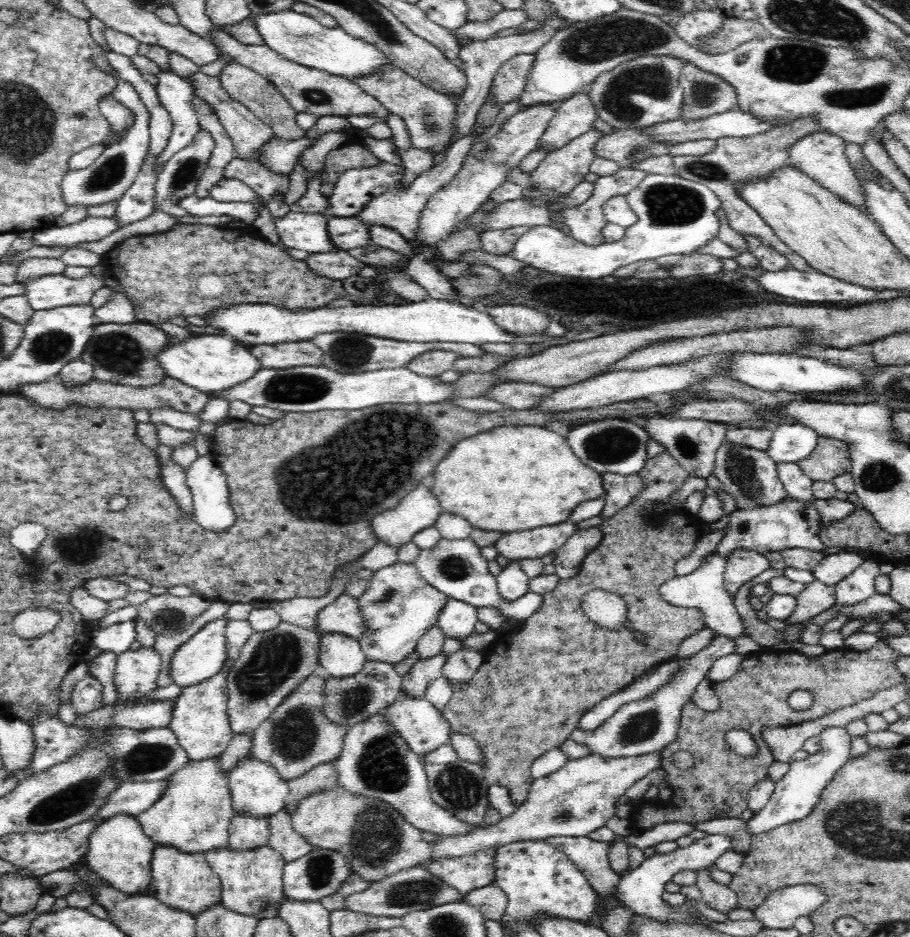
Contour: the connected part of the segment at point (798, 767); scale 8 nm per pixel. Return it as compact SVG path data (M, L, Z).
M826 727L819 737L822 744L820 752L810 755L810 758L802 762L792 762L788 773L775 783L775 791L768 804L760 812L754 813L750 820L747 820L746 825L750 833L768 832L782 824L804 820L814 811L817 803L820 802L824 788L832 782L834 776L851 758L851 737L846 727Z

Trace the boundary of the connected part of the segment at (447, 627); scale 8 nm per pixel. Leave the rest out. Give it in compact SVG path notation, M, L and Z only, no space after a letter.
M448 598L446 606L442 608L437 625L448 638L459 638L464 641L472 636L477 623L477 607Z

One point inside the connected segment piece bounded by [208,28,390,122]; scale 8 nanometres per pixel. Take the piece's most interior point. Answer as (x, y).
(306, 89)

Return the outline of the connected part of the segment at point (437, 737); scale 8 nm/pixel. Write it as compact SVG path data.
M404 697L393 702L385 709L385 718L416 755L426 756L436 748L451 742L452 725L444 718L443 712L426 698Z

